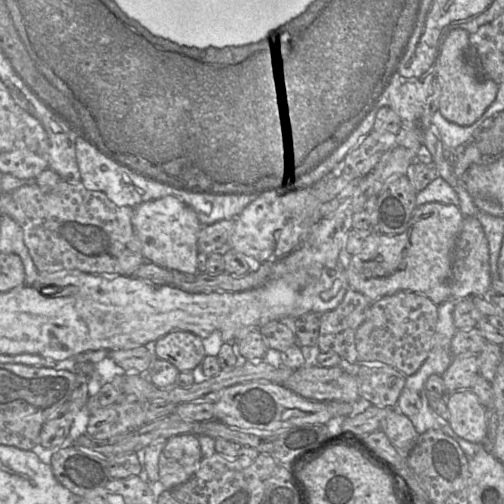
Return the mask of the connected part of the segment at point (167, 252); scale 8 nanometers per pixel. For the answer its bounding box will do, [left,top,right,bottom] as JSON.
[132,196,202,274]

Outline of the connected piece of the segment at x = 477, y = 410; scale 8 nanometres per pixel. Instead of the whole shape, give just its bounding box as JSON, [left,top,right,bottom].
[447,390,488,443]

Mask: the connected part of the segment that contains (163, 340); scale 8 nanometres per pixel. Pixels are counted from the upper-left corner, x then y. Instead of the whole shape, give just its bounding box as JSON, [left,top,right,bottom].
[155,331,205,371]

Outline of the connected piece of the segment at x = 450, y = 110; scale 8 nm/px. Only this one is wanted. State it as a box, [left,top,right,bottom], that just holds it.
[435,28,499,126]

